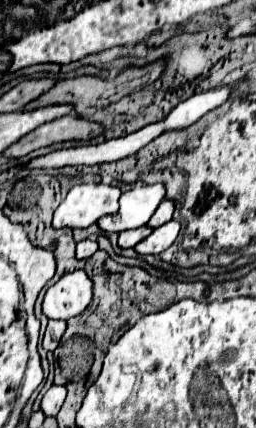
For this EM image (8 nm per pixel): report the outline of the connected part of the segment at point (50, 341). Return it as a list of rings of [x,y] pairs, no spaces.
[[[49,321],[45,337],[43,337],[43,349],[45,351],[55,351],[57,345],[59,345],[59,339],[65,333],[65,329],[67,329],[65,321]]]

